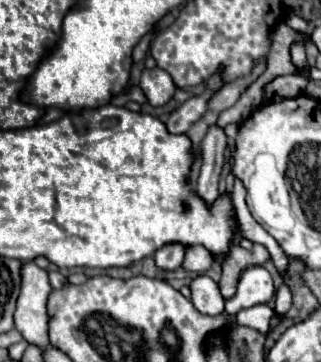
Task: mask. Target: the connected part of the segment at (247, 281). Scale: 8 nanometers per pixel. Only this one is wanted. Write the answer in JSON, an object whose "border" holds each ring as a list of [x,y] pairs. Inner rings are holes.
{"border":[[[252,266],[240,276],[238,292],[232,300],[226,302],[226,312],[234,316],[244,308],[268,304],[274,298],[274,292],[276,288],[270,272],[264,266]]]}

